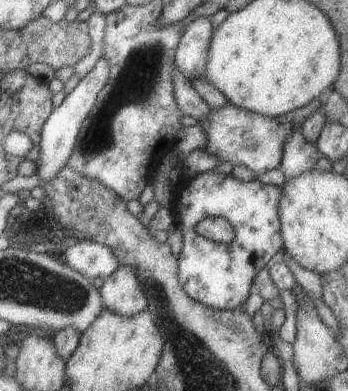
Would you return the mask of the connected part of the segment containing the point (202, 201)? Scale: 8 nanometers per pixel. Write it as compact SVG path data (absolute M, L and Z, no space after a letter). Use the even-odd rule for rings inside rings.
M213 170L197 173L188 181L178 185L178 199L176 201L176 217L182 232L182 247L177 257L177 278L180 287L186 295L195 302L200 302L213 310L236 309L244 304L248 297L248 289L253 284L253 277L273 260L276 251L283 248L283 239L280 233L278 206L281 196L280 186L264 184L252 178L242 182L232 174L215 173ZM207 217L224 217L234 230L234 239L230 243L216 243L196 233L194 226L201 219Z

